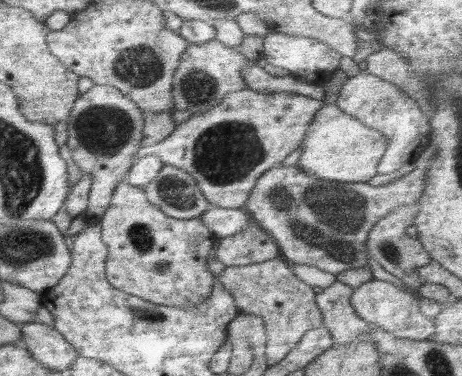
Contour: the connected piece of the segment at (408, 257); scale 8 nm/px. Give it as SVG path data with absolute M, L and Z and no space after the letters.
M415 202L411 205L399 206L393 209L391 213L385 215L381 220L377 221L373 228L369 231L368 239L366 240L366 250L369 255L377 261L377 264L387 271L400 278L413 290L416 290L425 282L415 274L416 268L425 266L432 262L429 253L423 248L421 241L415 240L407 235L407 228L415 222L415 216L419 212L419 203Z

